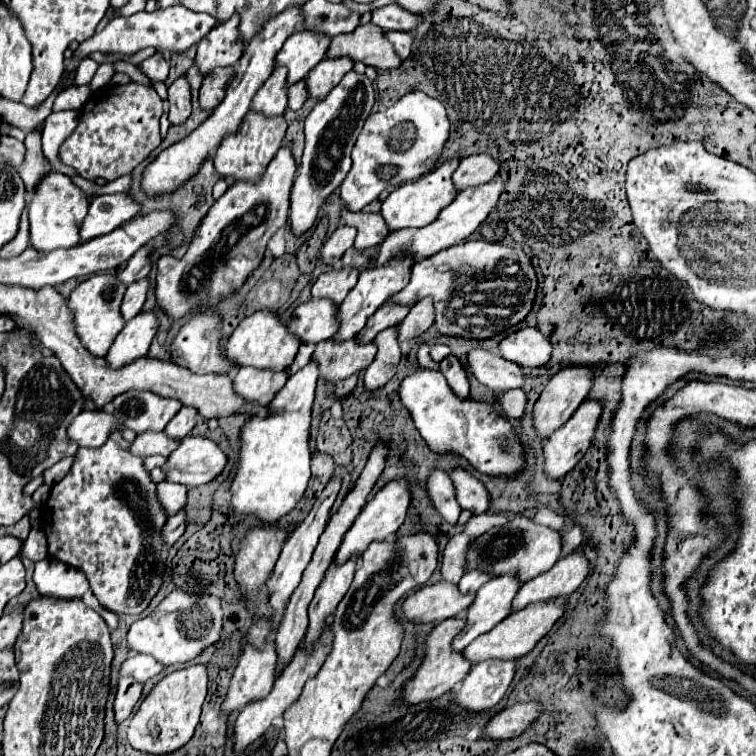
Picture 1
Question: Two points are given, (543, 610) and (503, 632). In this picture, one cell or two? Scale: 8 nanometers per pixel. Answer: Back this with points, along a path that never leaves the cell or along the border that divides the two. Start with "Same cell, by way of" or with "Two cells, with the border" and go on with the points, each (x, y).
Same cell, by way of (525, 628)

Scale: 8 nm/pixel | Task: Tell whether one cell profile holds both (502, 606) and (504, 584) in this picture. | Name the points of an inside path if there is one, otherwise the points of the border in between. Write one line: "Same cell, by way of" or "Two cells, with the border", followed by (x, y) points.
Same cell, by way of (507, 599)

